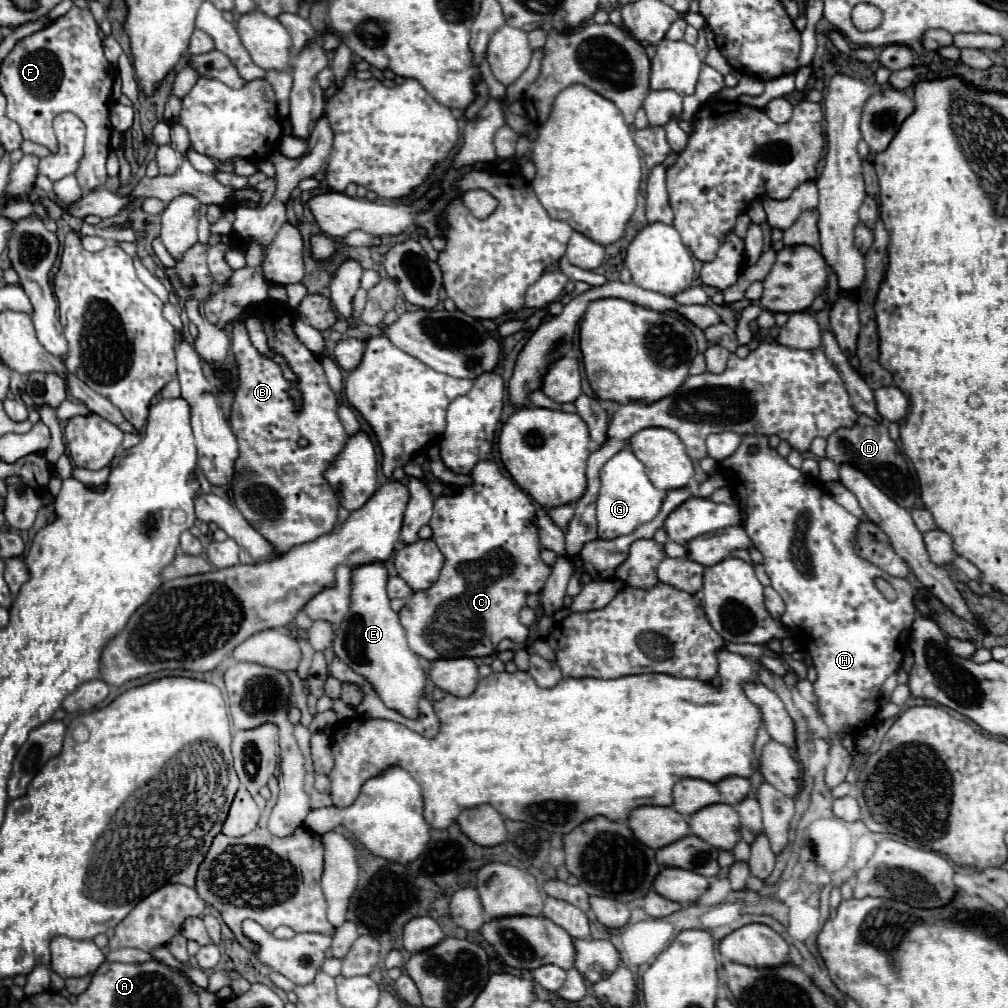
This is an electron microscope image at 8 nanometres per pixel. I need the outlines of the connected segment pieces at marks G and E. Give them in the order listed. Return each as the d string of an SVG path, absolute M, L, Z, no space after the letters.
M630 448L620 450L602 466L600 482L602 482L602 488L596 502L596 518L598 518L598 538L604 538L604 540L630 534L640 524L650 522L660 512L662 500L666 496L664 490L658 490L648 480L644 464L632 454Z
M368 562L352 568L350 610L334 638L334 654L342 658L354 672L362 674L388 708L398 710L406 718L416 718L418 700L424 696L426 676L416 654L408 648L398 614L390 608L386 584L388 570L384 562Z

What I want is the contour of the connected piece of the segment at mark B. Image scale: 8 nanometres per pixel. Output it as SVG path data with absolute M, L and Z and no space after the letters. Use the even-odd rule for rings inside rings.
M266 304L262 310L268 310L268 314L256 314L256 316L262 318L262 322L264 322L264 334L268 334L268 346L272 346L272 350L276 350L276 354L280 354L286 360L288 368L296 374L296 380L284 378L282 366L278 362L272 362L270 358L264 358L264 354L260 354L252 346L252 342L248 338L248 330L244 330L244 322L234 322L230 350L238 364L240 382L234 392L230 428L236 434L240 454L234 462L236 476L234 476L232 484L228 486L226 494L228 494L230 502L240 510L240 514L244 514L244 518L248 518L248 522L252 522L252 526L256 526L256 530L260 530L260 534L264 534L264 538L268 538L268 542L272 542L272 546L276 546L276 556L282 556L290 548L300 546L304 542L312 542L334 530L336 512L340 508L340 502L338 502L336 492L324 480L322 472L336 458L336 454L340 454L348 434L344 432L344 428L336 416L338 398L326 382L320 358L314 356L300 342L300 338L294 332L294 326L292 326L294 320L290 316L286 316L286 310L282 306ZM292 388L298 390L298 394L300 394L300 408L298 408L298 400L290 396ZM300 438L306 438L310 444L306 448L300 448L298 446ZM288 464L294 466L294 472L290 472L290 474L284 472L284 466L288 466Z

